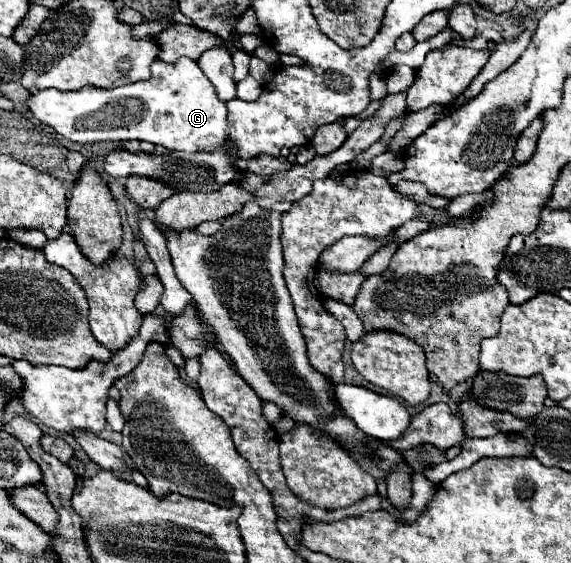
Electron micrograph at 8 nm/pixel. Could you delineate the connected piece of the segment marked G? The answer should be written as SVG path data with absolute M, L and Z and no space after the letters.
M155 59L151 79L115 89L83 87L79 91L35 91L27 99L27 107L39 121L77 143L135 139L161 145L167 151L203 153L215 151L227 141L227 107L219 101L211 81L193 59L177 59L175 63Z

